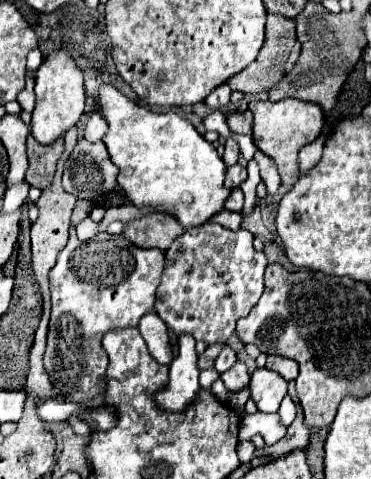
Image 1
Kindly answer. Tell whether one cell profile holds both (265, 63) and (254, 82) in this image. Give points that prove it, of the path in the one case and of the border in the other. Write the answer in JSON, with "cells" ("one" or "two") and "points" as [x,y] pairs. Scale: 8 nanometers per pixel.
{"cells":"one","points":[[258,72]]}

